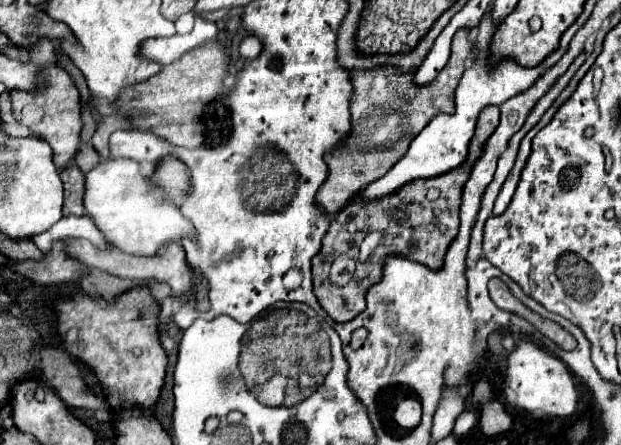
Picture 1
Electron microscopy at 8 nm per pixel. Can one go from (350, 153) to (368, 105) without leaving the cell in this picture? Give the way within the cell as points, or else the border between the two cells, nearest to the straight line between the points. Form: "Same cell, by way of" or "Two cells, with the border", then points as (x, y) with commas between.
Same cell, by way of (369, 130)

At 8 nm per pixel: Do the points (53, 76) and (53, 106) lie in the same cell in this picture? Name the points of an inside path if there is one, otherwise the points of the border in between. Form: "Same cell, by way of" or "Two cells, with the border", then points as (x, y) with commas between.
Same cell, by way of (59, 91)

